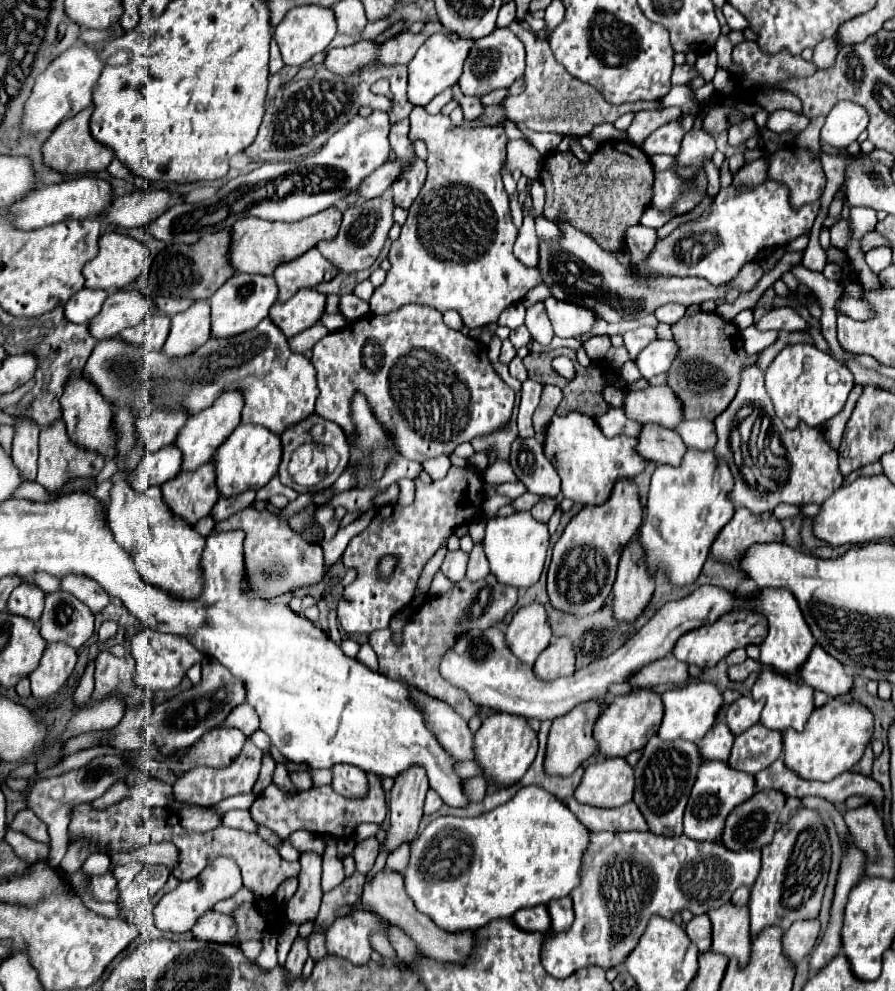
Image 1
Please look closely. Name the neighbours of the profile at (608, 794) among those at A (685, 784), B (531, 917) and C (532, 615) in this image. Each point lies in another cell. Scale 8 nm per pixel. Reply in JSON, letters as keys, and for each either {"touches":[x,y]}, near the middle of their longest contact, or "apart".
{"A":{"touches":[634,784]},"B":"apart","C":"apart"}

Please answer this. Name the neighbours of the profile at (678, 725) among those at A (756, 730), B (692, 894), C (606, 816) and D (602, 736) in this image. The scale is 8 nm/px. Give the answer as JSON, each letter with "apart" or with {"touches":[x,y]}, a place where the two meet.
{"A":"apart","B":"apart","C":"apart","D":{"touches":[661,714]}}

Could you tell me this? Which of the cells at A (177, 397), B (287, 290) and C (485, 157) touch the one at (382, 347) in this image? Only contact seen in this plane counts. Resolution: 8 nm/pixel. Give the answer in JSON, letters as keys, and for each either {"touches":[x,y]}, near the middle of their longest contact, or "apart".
{"A":{"touches":[316,384]},"B":"apart","C":{"touches":[404,305]}}

